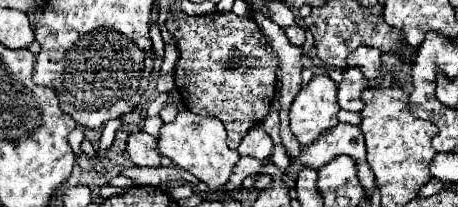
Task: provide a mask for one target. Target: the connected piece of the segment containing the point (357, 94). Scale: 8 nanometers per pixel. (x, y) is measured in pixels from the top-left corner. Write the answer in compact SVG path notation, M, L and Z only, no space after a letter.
M347 68L343 74L343 82L339 84L339 92L337 92L337 102L343 110L351 110L351 112L361 112L363 110L363 100L361 94L367 88L365 76L361 74L359 68Z

